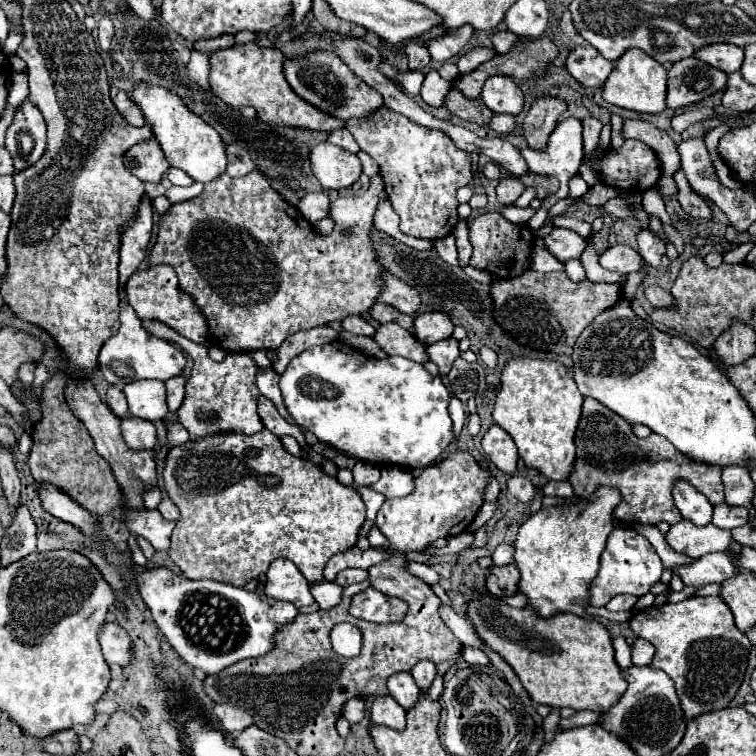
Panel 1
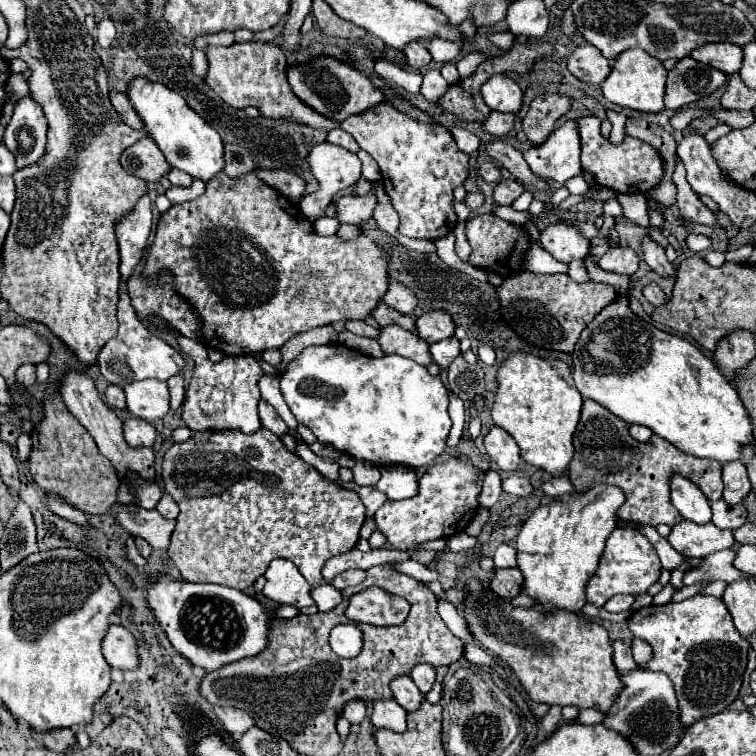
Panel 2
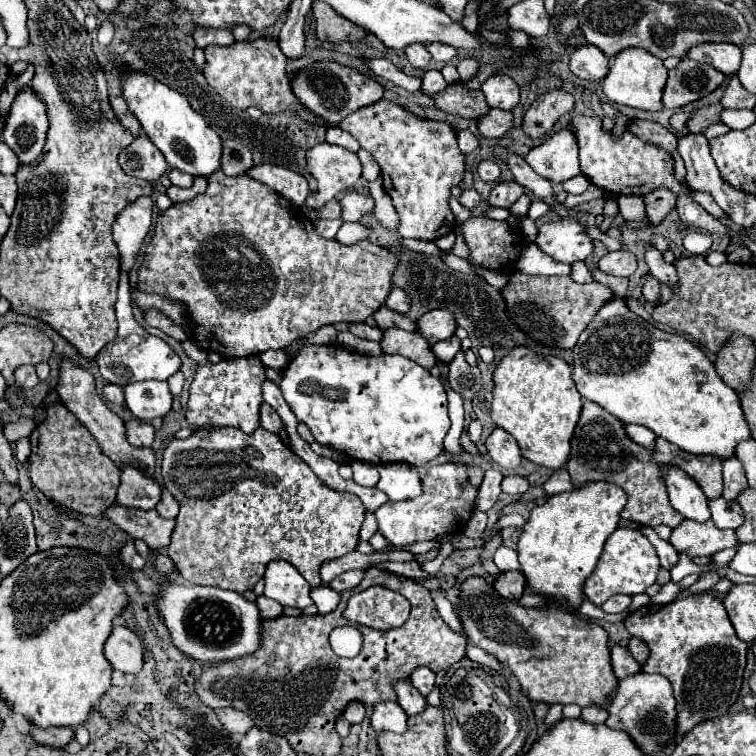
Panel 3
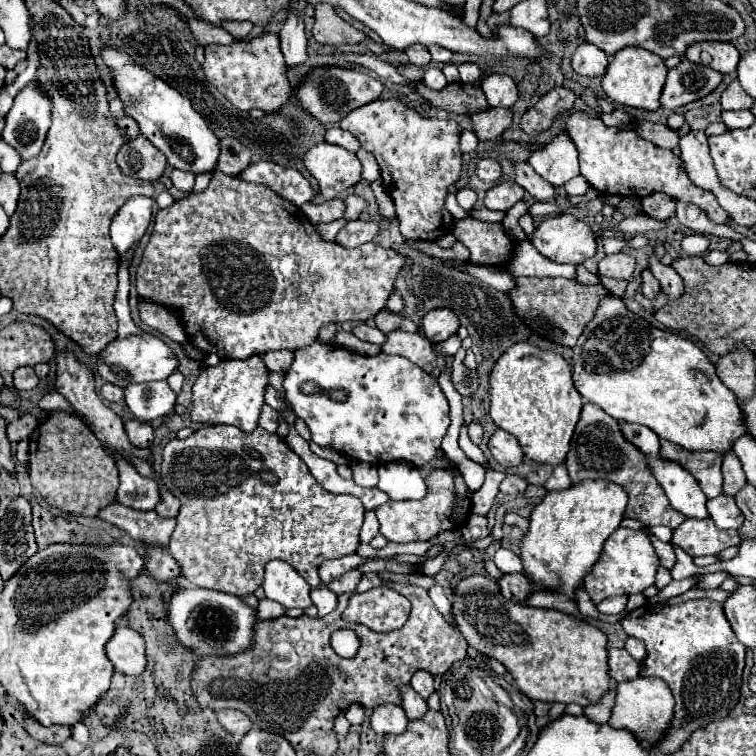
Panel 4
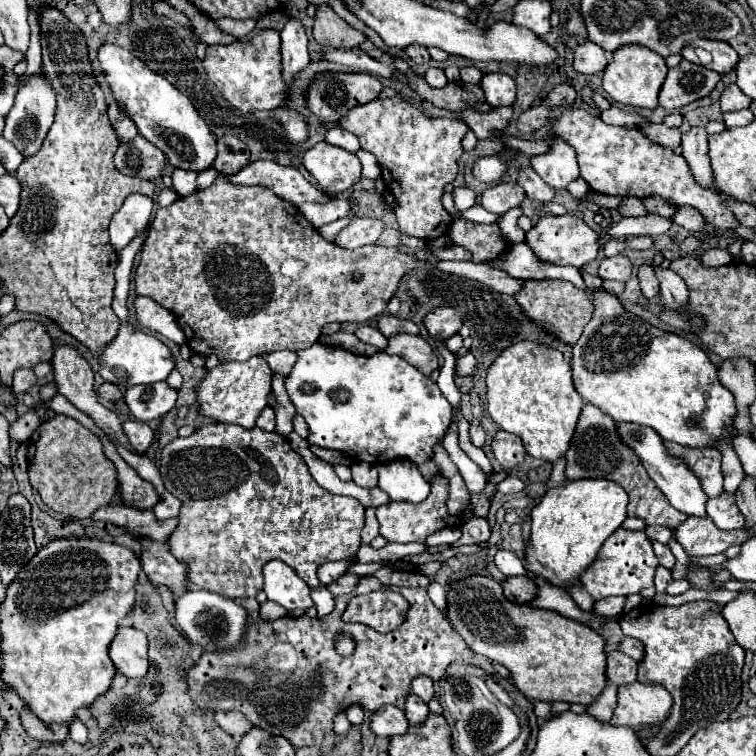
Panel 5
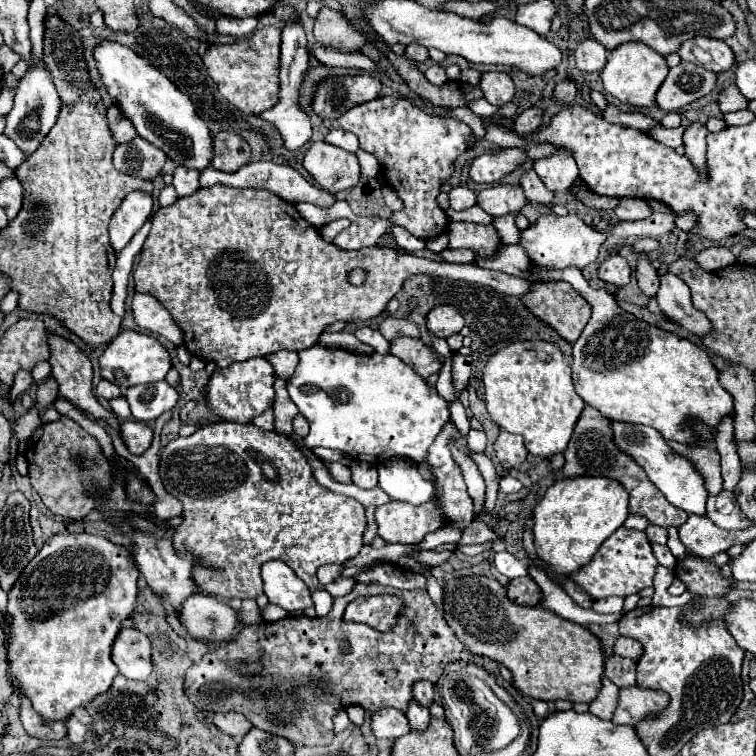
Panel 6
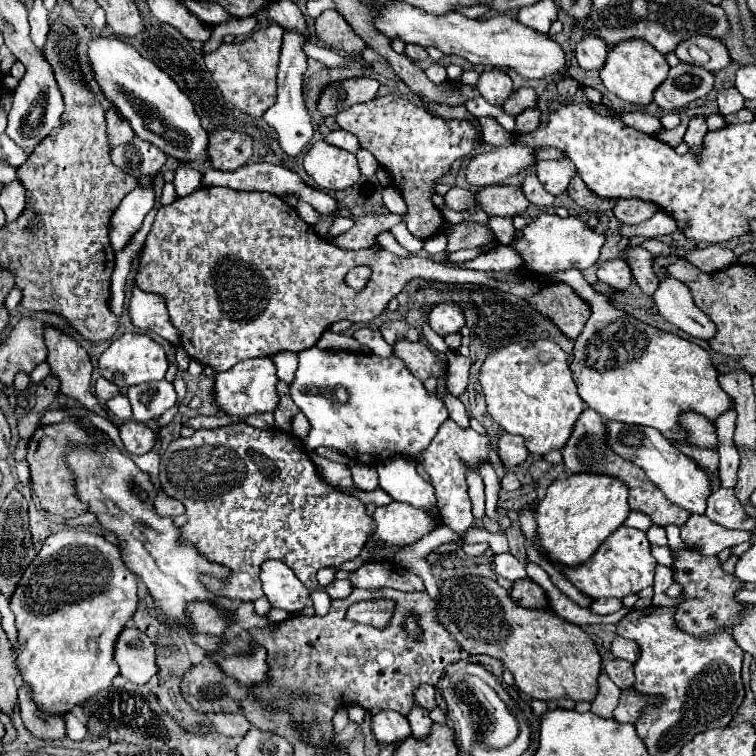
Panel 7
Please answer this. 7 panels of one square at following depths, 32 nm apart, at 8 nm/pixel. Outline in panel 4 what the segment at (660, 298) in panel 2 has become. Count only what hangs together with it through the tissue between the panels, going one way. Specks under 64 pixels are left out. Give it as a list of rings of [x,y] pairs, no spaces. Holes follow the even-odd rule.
[[[646,268],[646,270],[640,274],[640,278],[642,278],[642,294],[644,294],[646,298],[650,298],[650,300],[652,300],[652,298],[660,292],[658,280],[652,276],[650,268]]]

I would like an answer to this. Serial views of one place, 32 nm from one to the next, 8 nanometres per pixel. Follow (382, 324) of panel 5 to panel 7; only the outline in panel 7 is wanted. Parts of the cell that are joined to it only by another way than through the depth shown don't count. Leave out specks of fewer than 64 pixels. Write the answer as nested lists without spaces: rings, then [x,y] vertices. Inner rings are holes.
[[[402,320],[386,322],[386,324],[380,328],[380,332],[382,332],[384,340],[386,340],[390,346],[394,346],[396,340],[412,340],[412,342],[416,342],[416,340],[420,338],[420,332],[418,332],[416,328],[412,328],[412,326],[408,326],[406,322],[402,322]]]

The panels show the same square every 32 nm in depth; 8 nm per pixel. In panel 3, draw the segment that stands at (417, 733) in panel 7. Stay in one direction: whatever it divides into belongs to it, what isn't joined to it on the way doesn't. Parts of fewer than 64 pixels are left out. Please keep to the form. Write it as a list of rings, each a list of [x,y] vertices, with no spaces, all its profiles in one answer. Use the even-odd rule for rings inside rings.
[[[396,682],[394,684],[394,690],[398,694],[398,704],[404,708],[404,712],[408,716],[416,716],[420,712],[424,712],[424,706],[426,706],[426,698],[420,696],[420,692],[410,684],[410,682]]]

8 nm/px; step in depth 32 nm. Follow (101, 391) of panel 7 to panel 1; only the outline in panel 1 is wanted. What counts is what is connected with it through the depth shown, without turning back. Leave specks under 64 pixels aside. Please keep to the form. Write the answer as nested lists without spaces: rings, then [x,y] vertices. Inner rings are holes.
[[[110,386],[106,392],[106,404],[112,408],[112,412],[116,416],[126,416],[128,414],[128,404],[126,404],[126,396],[120,388]]]

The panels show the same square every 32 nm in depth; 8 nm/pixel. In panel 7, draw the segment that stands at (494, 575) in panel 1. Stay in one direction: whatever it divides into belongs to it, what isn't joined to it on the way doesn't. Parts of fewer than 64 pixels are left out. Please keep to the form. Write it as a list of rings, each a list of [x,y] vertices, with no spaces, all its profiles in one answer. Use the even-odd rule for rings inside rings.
[[[530,578],[514,582],[510,596],[514,602],[518,602],[524,608],[548,608],[548,598],[546,598],[544,590]]]

